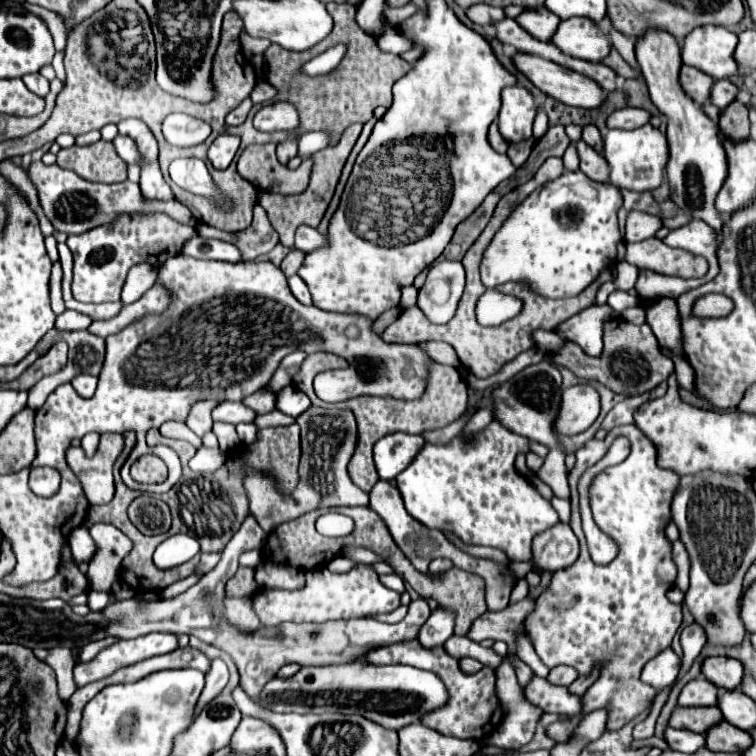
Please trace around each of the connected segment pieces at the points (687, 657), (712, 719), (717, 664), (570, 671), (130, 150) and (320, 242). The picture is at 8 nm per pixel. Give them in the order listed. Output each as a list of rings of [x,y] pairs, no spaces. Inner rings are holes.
[[[692,623],[688,625],[682,635],[680,635],[680,643],[682,643],[682,649],[684,649],[684,667],[690,669],[692,661],[700,655],[704,643],[706,643],[706,631],[702,625],[698,623]]]
[[[676,707],[670,717],[670,727],[688,729],[704,735],[710,727],[722,721],[718,707]]]
[[[710,657],[702,665],[702,673],[716,687],[734,691],[740,687],[744,679],[744,665],[742,661],[730,659],[730,657]]]
[[[568,665],[556,667],[556,685],[570,685],[576,679],[578,679],[578,671],[574,667],[568,667]]]
[[[118,135],[112,143],[114,143],[114,147],[116,147],[116,153],[118,153],[124,161],[136,159],[136,145],[134,145],[134,141],[132,141],[130,137]]]
[[[298,227],[296,231],[296,249],[304,251],[304,253],[312,253],[316,249],[322,249],[322,247],[328,247],[328,237],[318,233],[316,229],[312,227]]]

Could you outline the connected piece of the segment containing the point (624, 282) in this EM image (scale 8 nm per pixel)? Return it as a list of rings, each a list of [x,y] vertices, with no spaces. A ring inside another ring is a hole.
[[[626,261],[618,263],[618,275],[616,275],[616,279],[600,289],[600,295],[602,295],[602,297],[596,297],[596,305],[606,303],[608,295],[610,295],[612,291],[616,291],[616,289],[620,289],[620,291],[630,291],[630,289],[634,289],[638,275],[640,275],[638,267],[634,267],[634,265],[626,263]],[[604,293],[606,293],[606,295],[604,295]]]

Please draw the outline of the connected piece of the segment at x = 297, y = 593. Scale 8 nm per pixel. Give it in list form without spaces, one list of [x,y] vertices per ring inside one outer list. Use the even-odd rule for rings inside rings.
[[[354,565],[348,573],[330,573],[324,569],[306,571],[306,585],[300,589],[266,589],[260,587],[252,595],[252,609],[264,627],[280,627],[282,623],[326,623],[336,619],[364,619],[390,613],[400,607],[400,593],[386,589],[378,573],[370,565]]]

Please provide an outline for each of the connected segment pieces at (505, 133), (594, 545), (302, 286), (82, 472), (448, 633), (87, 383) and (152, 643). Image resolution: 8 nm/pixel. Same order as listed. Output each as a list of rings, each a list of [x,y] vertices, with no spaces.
[[[512,85],[502,91],[502,109],[498,115],[500,135],[508,143],[520,143],[532,137],[532,123],[538,113],[532,93],[522,85]]]
[[[580,505],[580,511],[582,511],[582,527],[586,533],[592,561],[598,565],[612,563],[612,559],[616,559],[616,555],[618,555],[618,543],[610,535],[606,535],[604,531],[600,531],[600,527],[596,525],[596,521],[592,517],[590,507]]]
[[[292,275],[292,277],[288,277],[288,285],[290,285],[292,295],[294,295],[302,305],[312,305],[310,291],[308,291],[308,287],[306,287],[306,283],[302,281],[300,275]]]
[[[104,433],[94,457],[86,457],[82,447],[70,447],[66,451],[66,461],[74,475],[80,479],[86,499],[92,505],[110,503],[114,497],[112,465],[122,451],[122,443],[124,441],[120,433]]]
[[[438,607],[432,611],[430,619],[426,621],[426,627],[422,627],[418,641],[426,649],[434,649],[434,647],[442,647],[452,635],[454,635],[454,615]]]
[[[82,373],[82,375],[76,375],[76,377],[72,379],[72,387],[76,389],[78,395],[82,395],[82,397],[92,397],[94,391],[96,391],[96,381],[98,381],[96,377]]]
[[[150,633],[146,637],[136,637],[130,641],[120,641],[104,651],[100,651],[88,663],[76,663],[74,683],[84,687],[88,683],[110,677],[122,667],[140,663],[144,659],[170,653],[178,647],[178,637],[172,633]]]

